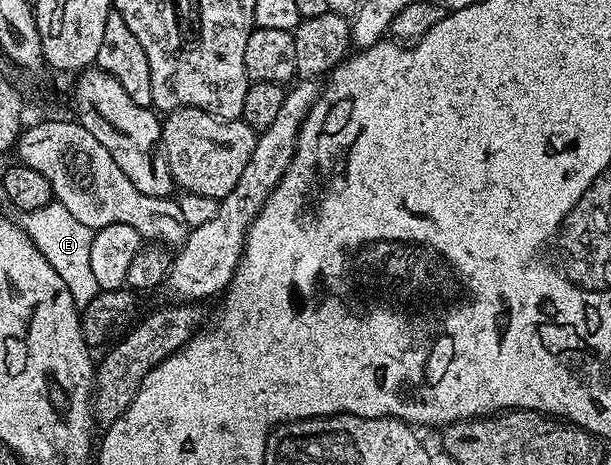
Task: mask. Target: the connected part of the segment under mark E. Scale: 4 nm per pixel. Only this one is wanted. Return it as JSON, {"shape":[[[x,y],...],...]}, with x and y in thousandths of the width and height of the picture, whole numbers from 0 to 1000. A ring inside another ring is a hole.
{"shape":[[[85,430],[64,452],[39,456],[31,469],[33,490],[43,501],[56,527],[67,538],[75,561],[87,572],[87,581],[100,591],[119,632],[121,649],[131,662],[144,656],[146,649],[162,630],[159,598],[147,578],[147,531],[154,492],[134,484],[97,432]]]}

